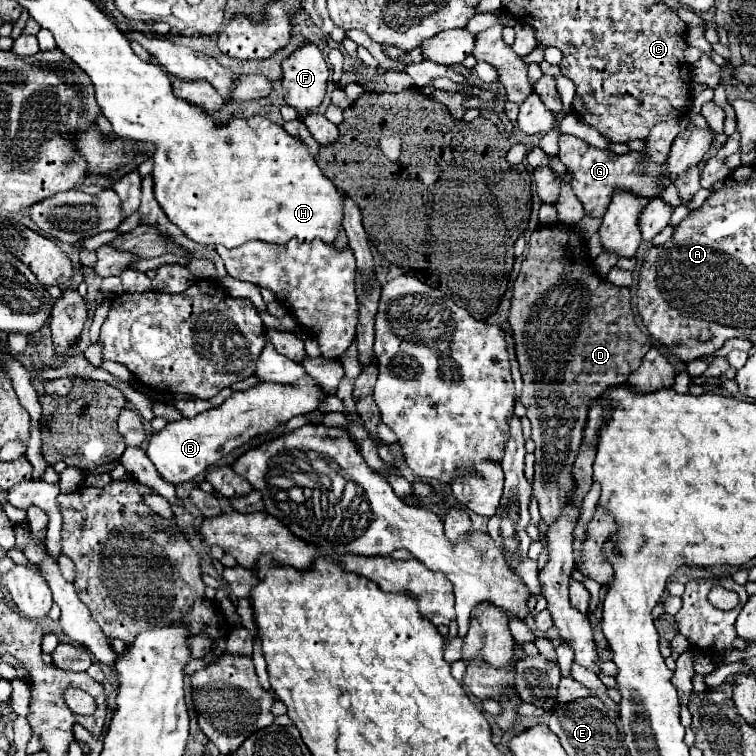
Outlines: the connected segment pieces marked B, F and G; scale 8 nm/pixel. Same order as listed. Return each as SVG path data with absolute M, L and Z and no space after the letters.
M312 378L302 380L302 384L260 382L246 392L234 392L216 408L204 410L194 418L168 422L162 430L150 432L146 454L166 482L188 482L194 476L202 474L208 466L218 462L222 456L226 456L230 450L246 444L248 438L266 434L278 424L288 422L292 416L316 410L322 396L322 388Z
M312 42L300 44L290 58L282 62L284 72L284 100L296 108L300 116L318 108L326 94L326 82L330 78L326 58Z
M684 118L684 120L678 120L678 122L674 120L674 122L654 126L652 140L646 140L646 154L628 152L624 156L618 156L618 154L614 154L610 150L598 150L598 148L590 146L588 142L584 142L584 140L580 140L576 136L562 134L560 136L560 152L558 152L558 156L564 162L564 166L574 172L572 190L578 196L578 200L584 204L586 214L602 216L606 212L616 188L632 190L632 192L642 194L642 196L656 196L656 184L654 182L664 172L662 170L662 160L666 160L672 140L676 138L678 132L682 132L686 128L686 124L688 122Z

